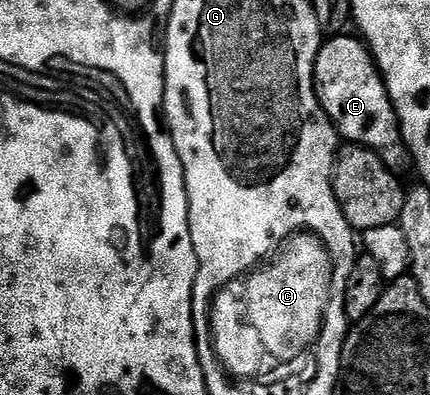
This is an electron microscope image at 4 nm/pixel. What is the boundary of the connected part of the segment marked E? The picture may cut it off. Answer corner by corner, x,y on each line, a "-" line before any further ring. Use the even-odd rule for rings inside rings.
340,33
330,36
320,46
315,62
315,92
319,98
319,104
323,107
323,112
331,118
335,130
348,144
369,148
390,171
402,173
406,167
412,166
413,160
411,151
403,139
403,131
399,128
399,118
387,92
387,83
383,80
379,68
375,66
375,56
371,54
366,42
352,35

